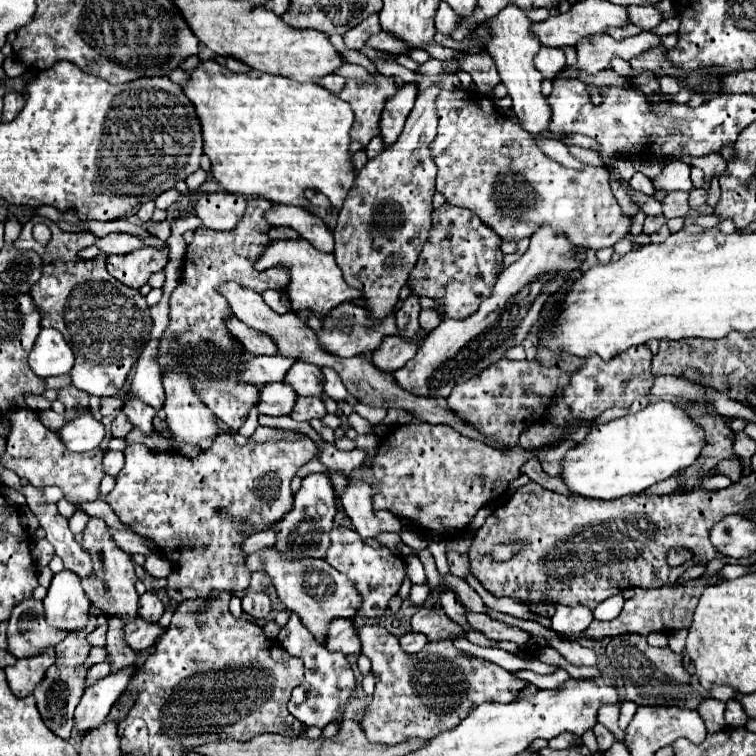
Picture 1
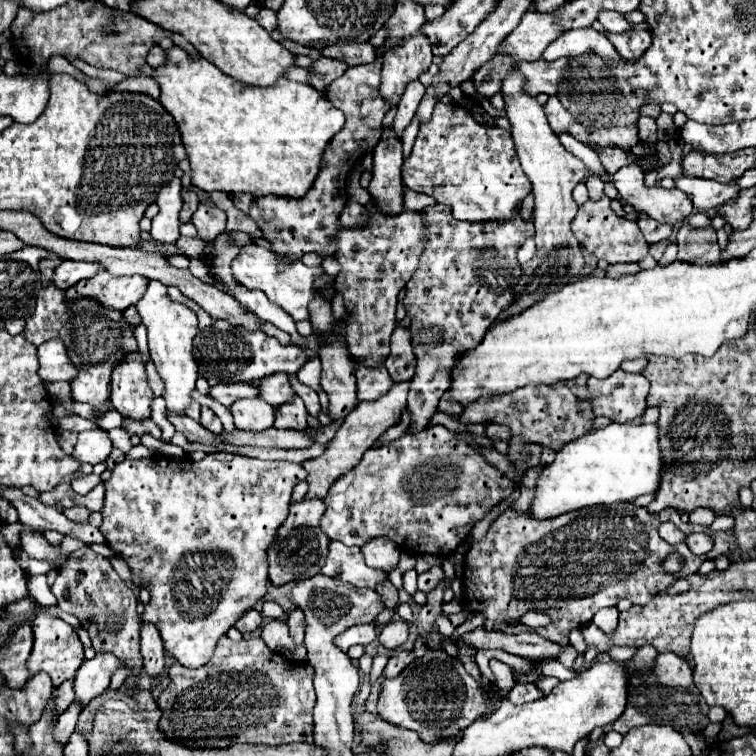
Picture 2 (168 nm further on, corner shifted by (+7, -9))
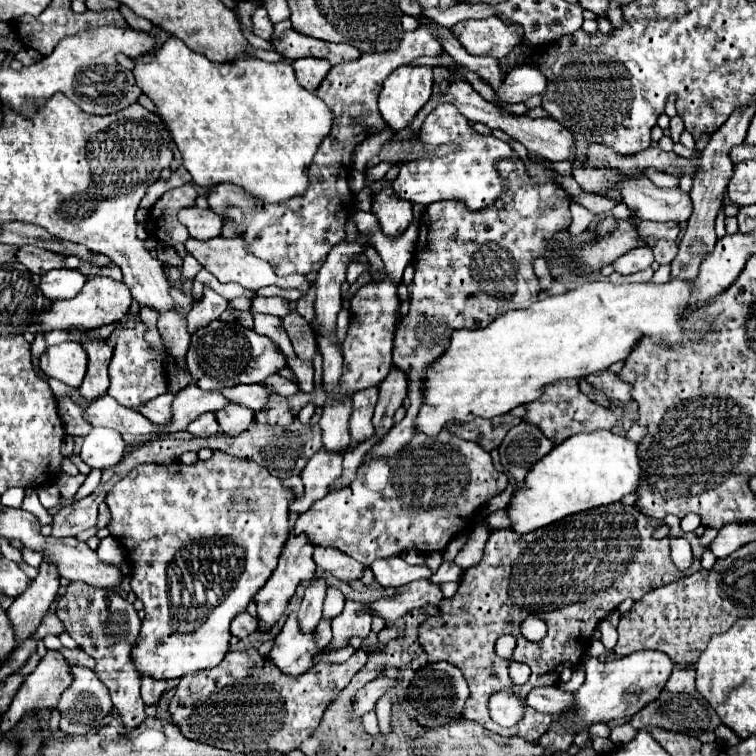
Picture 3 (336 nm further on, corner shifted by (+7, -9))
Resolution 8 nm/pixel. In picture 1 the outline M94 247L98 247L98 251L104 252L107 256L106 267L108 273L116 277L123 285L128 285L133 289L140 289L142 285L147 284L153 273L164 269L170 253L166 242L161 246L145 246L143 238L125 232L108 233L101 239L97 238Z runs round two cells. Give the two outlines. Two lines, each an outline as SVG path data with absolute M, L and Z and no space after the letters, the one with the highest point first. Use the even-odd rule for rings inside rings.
M108 233L101 239L97 238L94 247L98 247L98 251L104 252L105 255L125 254L136 249L145 247L143 238L130 233Z
M164 242L161 246L145 246L130 253L107 255L107 271L123 285L140 289L153 273L165 268L169 253Z

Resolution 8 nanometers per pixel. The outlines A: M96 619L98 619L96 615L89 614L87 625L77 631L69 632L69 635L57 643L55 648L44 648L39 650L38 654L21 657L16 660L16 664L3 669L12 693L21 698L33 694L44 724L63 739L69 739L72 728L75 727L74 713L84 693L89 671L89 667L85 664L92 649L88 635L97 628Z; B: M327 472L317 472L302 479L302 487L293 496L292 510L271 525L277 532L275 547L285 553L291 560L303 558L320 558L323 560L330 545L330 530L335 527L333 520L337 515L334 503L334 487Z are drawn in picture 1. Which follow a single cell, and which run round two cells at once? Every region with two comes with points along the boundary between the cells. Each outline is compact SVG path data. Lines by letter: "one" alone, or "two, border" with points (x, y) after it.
A: two, border (55, 648), (54, 659), (36, 683), (32, 690), (33, 693)
B: one

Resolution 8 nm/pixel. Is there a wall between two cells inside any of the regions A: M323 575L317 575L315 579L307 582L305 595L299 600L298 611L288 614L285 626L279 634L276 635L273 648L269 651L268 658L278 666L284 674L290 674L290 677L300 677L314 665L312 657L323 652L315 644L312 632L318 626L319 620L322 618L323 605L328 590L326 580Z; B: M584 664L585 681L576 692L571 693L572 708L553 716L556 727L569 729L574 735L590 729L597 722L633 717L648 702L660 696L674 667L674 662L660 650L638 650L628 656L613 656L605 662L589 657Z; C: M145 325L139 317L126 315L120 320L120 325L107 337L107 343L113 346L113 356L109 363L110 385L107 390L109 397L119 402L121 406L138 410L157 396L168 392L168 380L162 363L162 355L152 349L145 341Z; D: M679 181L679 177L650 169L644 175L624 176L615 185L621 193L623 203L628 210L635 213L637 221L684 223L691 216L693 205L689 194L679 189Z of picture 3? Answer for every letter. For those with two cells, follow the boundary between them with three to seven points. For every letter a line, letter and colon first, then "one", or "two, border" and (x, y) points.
A: two, border (296, 612), (296, 622), (299, 628), (304, 633), (311, 634)
B: one
C: one
D: two, border (644, 175), (661, 187), (678, 187)

